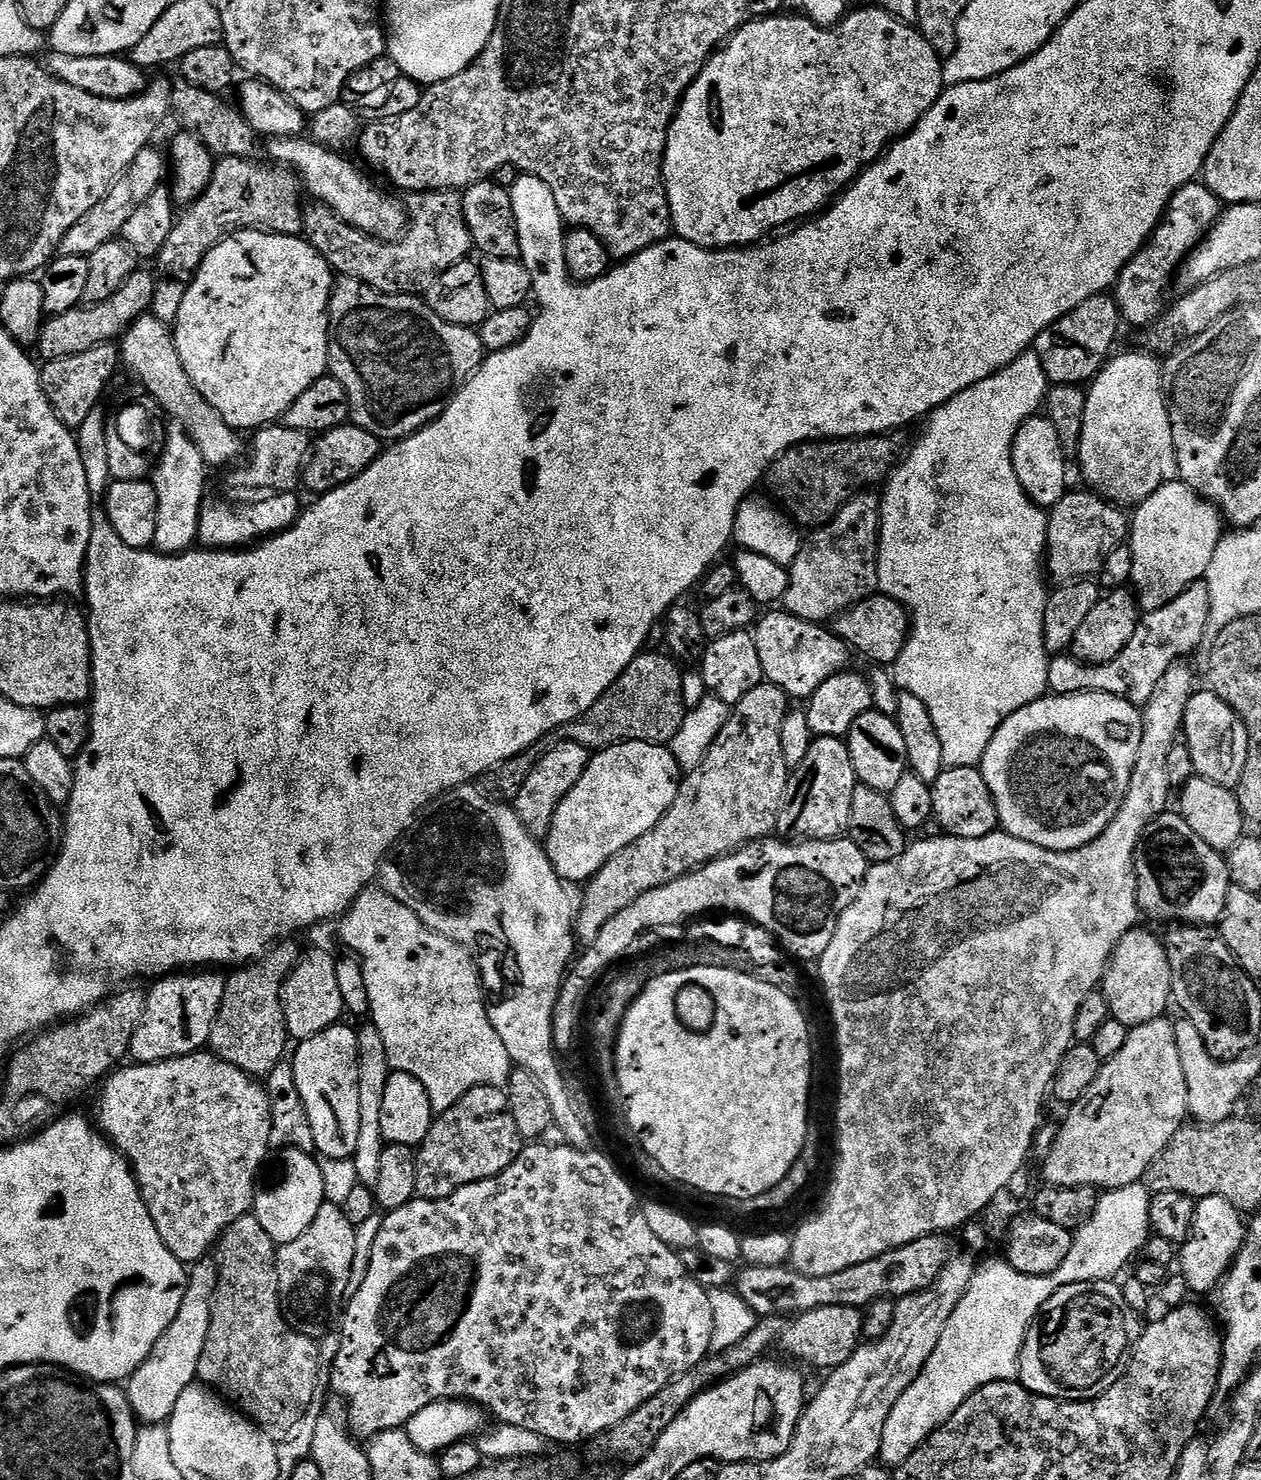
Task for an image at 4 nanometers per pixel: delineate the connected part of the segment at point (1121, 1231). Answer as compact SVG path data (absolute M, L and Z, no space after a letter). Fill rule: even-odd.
M1143 1183L1131 1184L1105 1191L1100 1198L1100 1205L1097 1206L1087 1222L1078 1229L1079 1235L1100 1236L1100 1272L1099 1275L1104 1278L1119 1277L1119 1272L1123 1270L1124 1263L1131 1256L1140 1256L1143 1253L1144 1246L1148 1242L1150 1235L1150 1213L1152 1210L1153 1193L1149 1191Z

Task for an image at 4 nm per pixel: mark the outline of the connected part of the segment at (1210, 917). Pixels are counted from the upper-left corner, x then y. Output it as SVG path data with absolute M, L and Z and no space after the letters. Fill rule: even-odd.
M1175 811L1157 816L1146 836L1148 864L1156 879L1156 888L1164 899L1164 912L1188 926L1215 925L1223 917L1228 895L1234 887L1229 861L1221 849L1206 842L1187 818Z

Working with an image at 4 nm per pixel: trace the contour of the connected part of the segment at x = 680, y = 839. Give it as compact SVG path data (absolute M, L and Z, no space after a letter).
M765 682L750 690L750 694L746 694L741 700L735 701L724 731L718 734L699 766L691 769L681 779L680 793L676 795L670 810L658 822L658 826L642 834L638 842L618 850L618 854L614 854L614 858L610 858L610 862L606 862L606 866L602 866L602 870L598 870L598 874L587 881L580 901L580 916L576 919L576 935L585 945L592 944L594 938L598 938L602 926L606 926L606 922L610 922L610 918L614 918L618 910L626 910L626 906L630 906L634 898L666 882L677 880L695 868L703 868L719 856L727 856L729 852L735 852L737 848L743 848L753 840L762 840L775 833L772 831L779 820L781 823L786 801L790 796L790 763L783 748L783 724L790 711L788 700L790 701L790 696L785 689Z

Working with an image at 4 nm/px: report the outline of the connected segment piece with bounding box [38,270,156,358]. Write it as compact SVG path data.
M138 270L134 274L130 274L130 278L124 283L122 290L118 290L118 294L114 294L97 304L89 303L87 306L55 313L41 329L38 338L40 352L44 358L73 356L74 354L86 354L86 350L94 350L97 344L119 341L136 319L151 309L148 307L155 300L155 274Z

